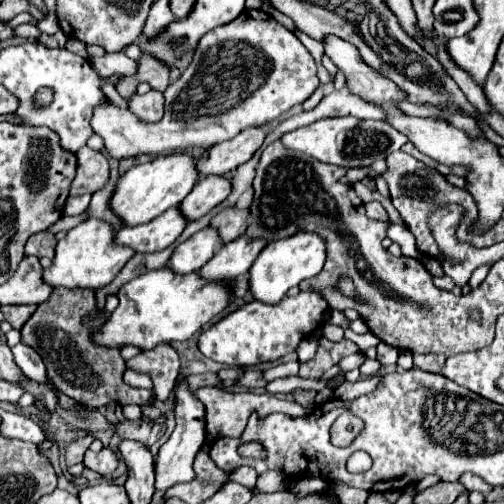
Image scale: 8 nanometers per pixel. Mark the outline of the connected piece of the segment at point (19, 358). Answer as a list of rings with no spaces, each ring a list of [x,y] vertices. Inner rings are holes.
[[[18,343],[18,345],[12,347],[12,355],[14,355],[14,363],[20,367],[20,371],[24,375],[52,387],[48,383],[48,377],[44,375],[44,363],[42,363],[42,359],[36,351],[30,351],[30,347],[24,347],[22,343]]]

